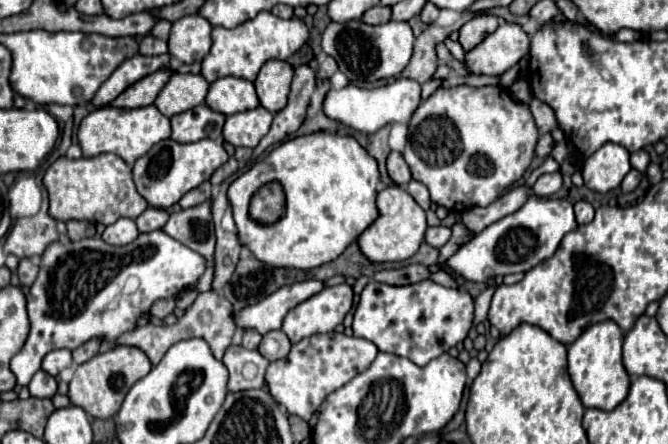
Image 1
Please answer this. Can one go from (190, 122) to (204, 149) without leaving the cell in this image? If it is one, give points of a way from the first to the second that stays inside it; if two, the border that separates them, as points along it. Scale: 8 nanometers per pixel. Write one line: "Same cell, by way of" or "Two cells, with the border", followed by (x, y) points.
Two cells, with the border (171, 137), (173, 140), (175, 140), (175, 142), (182, 142), (183, 144), (198, 142), (199, 140), (204, 140), (205, 138), (222, 141)

